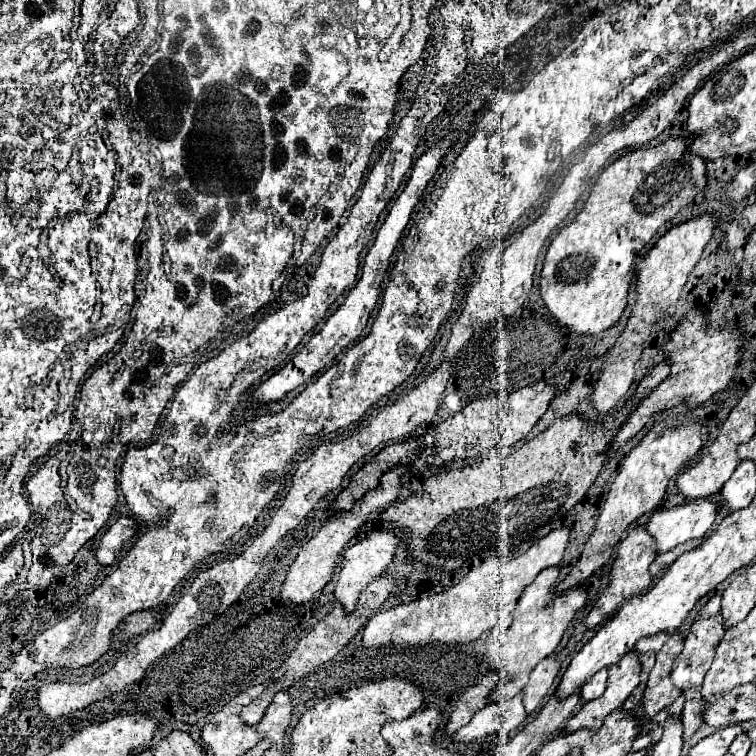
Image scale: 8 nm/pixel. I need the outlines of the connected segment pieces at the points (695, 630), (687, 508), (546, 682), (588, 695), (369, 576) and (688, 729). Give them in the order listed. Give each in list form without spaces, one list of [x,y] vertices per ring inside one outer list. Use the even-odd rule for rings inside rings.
[[[715,594],[711,596],[703,608],[699,610],[695,622],[689,628],[689,634],[685,638],[685,648],[681,650],[681,654],[675,658],[673,662],[673,670],[671,670],[671,682],[685,694],[685,698],[693,696],[693,694],[701,694],[701,684],[703,684],[703,676],[707,674],[713,656],[715,656],[715,648],[723,636],[723,618],[721,618],[721,596]]]
[[[693,500],[693,502],[685,502],[669,510],[655,512],[651,520],[645,524],[645,530],[653,536],[657,554],[663,554],[663,552],[673,550],[677,544],[683,544],[693,538],[703,538],[715,520],[715,514],[717,514],[717,506],[711,500]]]
[[[553,656],[541,660],[533,668],[527,686],[523,688],[523,700],[525,700],[527,714],[533,714],[543,704],[545,696],[549,694],[549,688],[553,686],[557,672],[559,672],[559,662]]]
[[[601,668],[601,672],[597,672],[593,678],[589,678],[583,688],[581,688],[581,698],[585,702],[599,698],[605,692],[605,680],[607,680],[607,668]]]
[[[373,532],[367,538],[359,540],[357,544],[349,546],[343,552],[343,558],[341,558],[341,564],[339,564],[337,582],[335,582],[335,596],[343,600],[341,604],[345,608],[351,608],[351,604],[355,606],[355,600],[357,600],[359,592],[363,588],[367,588],[367,584],[373,582],[389,566],[391,558],[393,558],[393,552],[395,552],[395,546],[397,546],[397,536],[393,532]],[[341,586],[347,586],[347,588],[341,592]]]
[[[701,695],[693,700],[685,700],[683,718],[681,718],[681,722],[683,722],[683,740],[691,738],[699,730],[699,726],[703,724],[703,720],[701,720],[702,705],[703,698]]]

